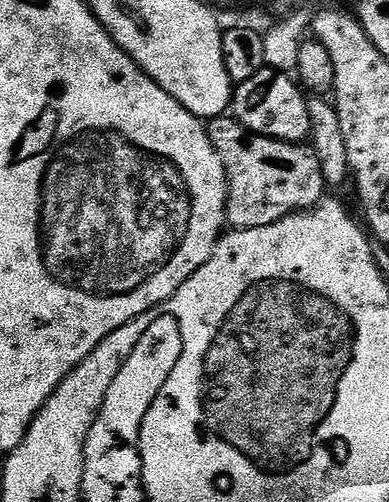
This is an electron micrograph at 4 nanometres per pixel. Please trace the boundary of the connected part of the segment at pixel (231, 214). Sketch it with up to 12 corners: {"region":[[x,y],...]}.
{"region":[[232,117],[206,130],[233,228],[274,225],[325,198],[311,146]]}

